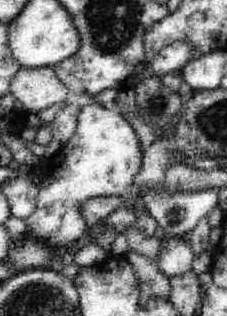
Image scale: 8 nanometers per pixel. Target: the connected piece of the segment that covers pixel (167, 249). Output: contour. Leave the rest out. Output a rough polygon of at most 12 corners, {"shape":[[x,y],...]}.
{"shape":[[189,237],[163,239],[154,260],[167,277],[192,271],[195,255]]}

